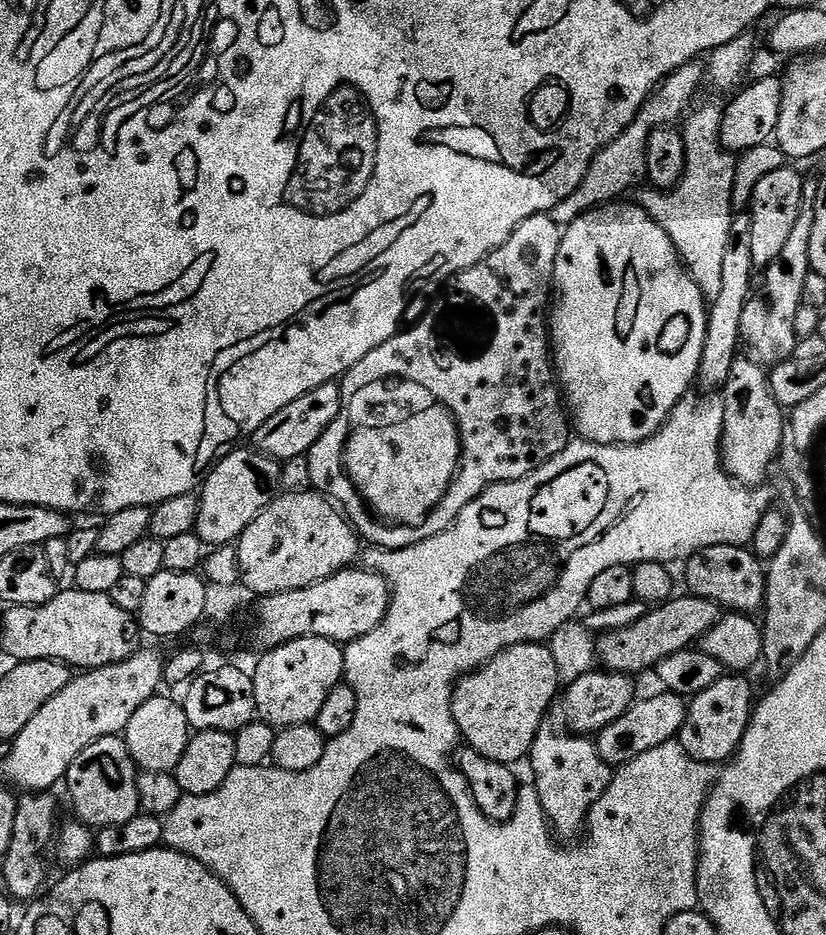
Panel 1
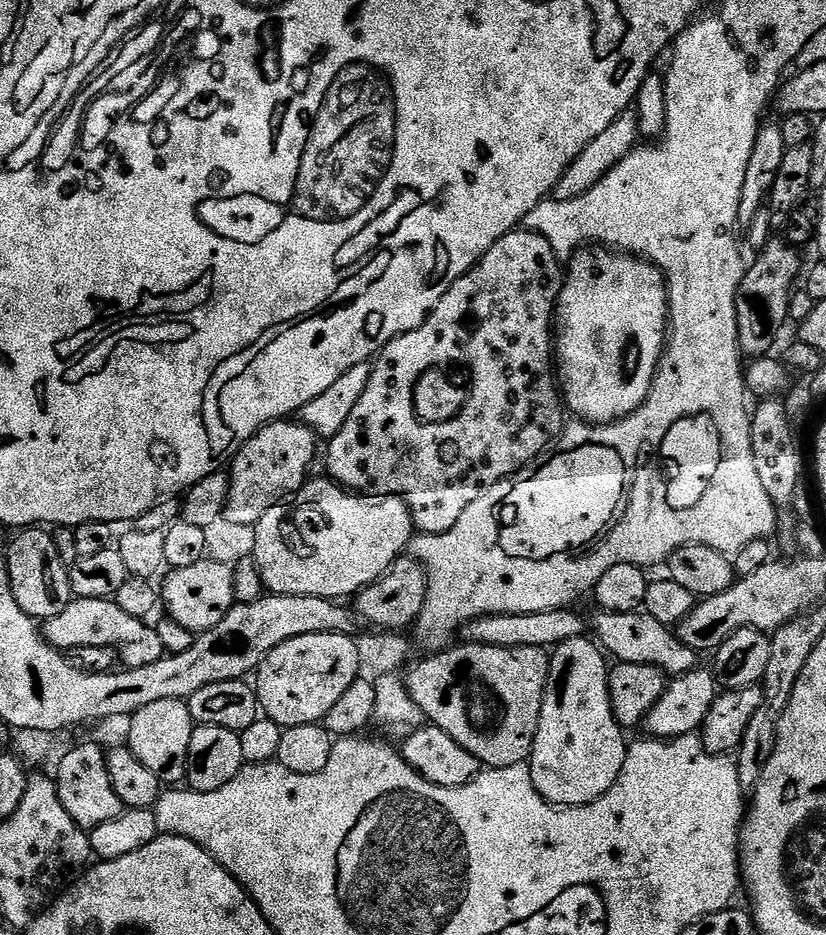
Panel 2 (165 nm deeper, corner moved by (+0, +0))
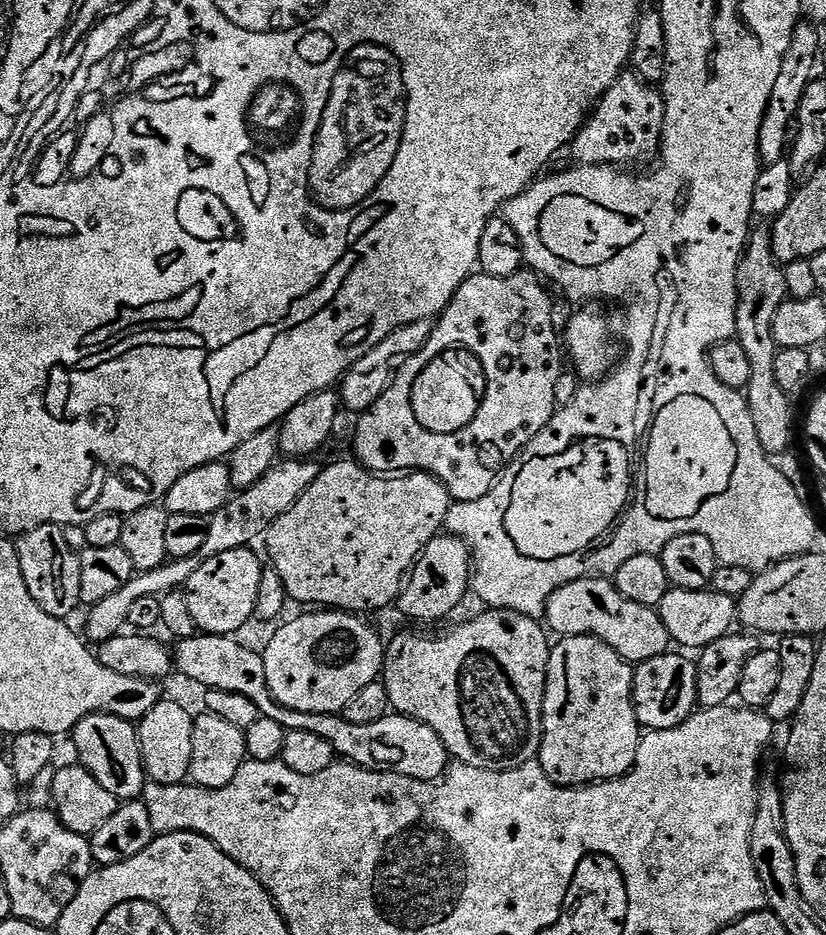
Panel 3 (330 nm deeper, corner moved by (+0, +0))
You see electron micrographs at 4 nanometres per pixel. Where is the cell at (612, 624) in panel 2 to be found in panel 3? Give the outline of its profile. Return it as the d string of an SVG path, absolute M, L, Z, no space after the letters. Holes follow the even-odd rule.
M587 576L554 590L548 599L543 619L547 627L553 633L556 631L555 635L560 638L597 636L633 666L650 658L658 658L663 652L669 651L673 643L657 609L630 602L630 598L617 590L611 579L602 576Z

